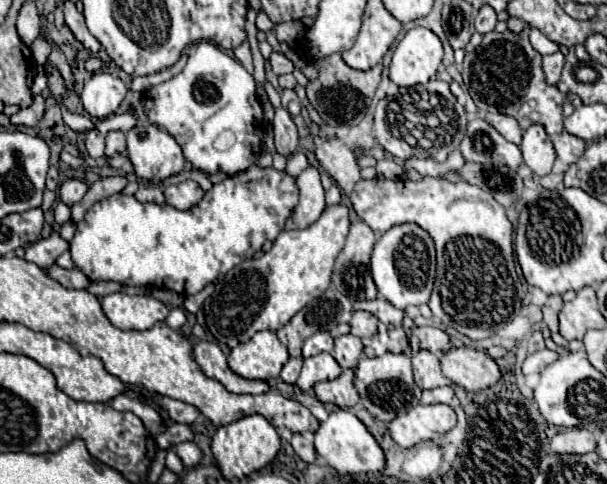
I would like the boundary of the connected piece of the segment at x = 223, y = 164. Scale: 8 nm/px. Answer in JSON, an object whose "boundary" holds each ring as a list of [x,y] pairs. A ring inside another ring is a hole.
{"boundary":[[[208,40],[198,42],[196,48],[190,52],[188,64],[184,66],[184,70],[178,76],[144,90],[140,104],[142,104],[144,114],[148,116],[150,122],[154,122],[156,126],[162,126],[164,130],[168,130],[176,138],[176,142],[182,146],[184,158],[196,170],[206,172],[210,176],[218,174],[218,172],[224,172],[228,176],[244,172],[258,160],[258,156],[262,152],[264,116],[262,116],[262,104],[256,94],[254,78],[252,78],[252,74],[246,72],[246,68],[236,58],[226,54],[214,42],[208,42]],[[222,134],[226,136],[226,150],[216,146],[216,140]]]}

